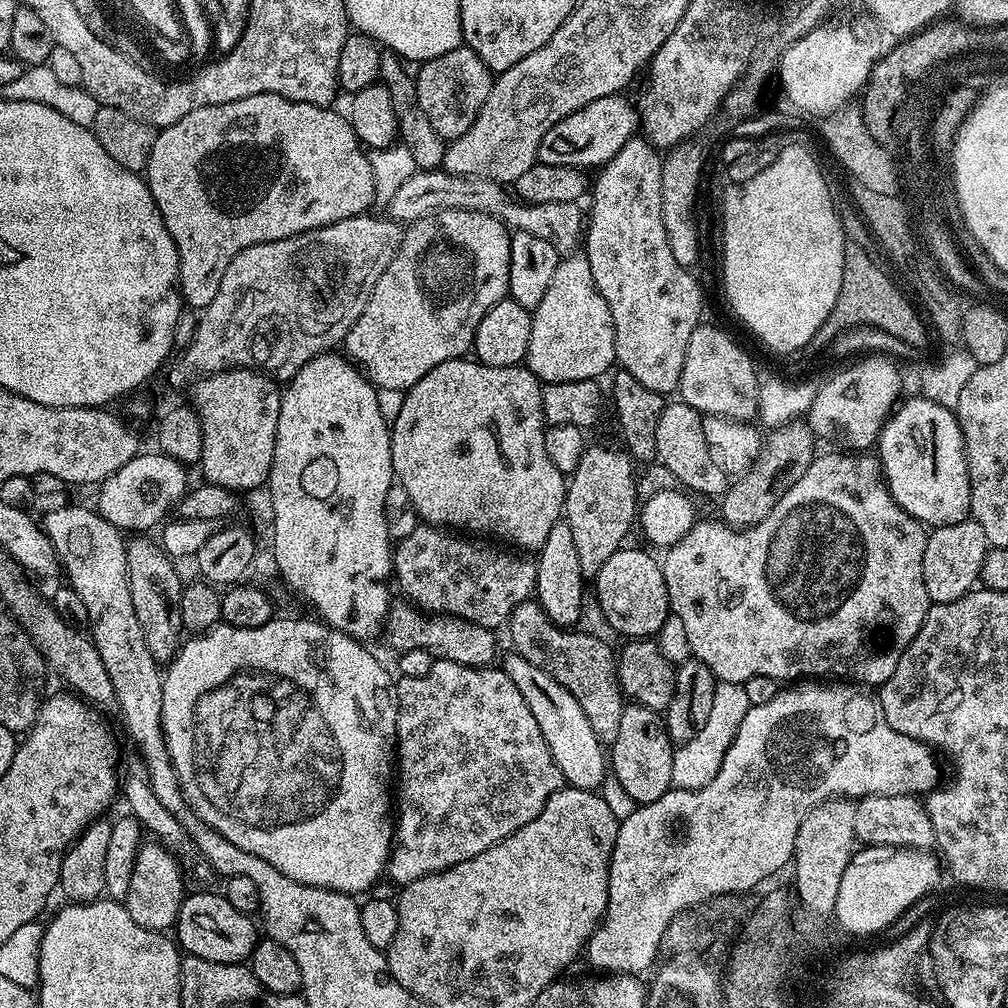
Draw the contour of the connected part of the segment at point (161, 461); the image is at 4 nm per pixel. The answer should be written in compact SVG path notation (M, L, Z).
M159 450L141 451L139 456L130 458L130 462L122 466L122 470L116 470L99 485L95 511L125 534L147 533L147 528L152 528L155 524L163 525L169 519L168 511L171 508L173 511L183 496L188 495L188 472L185 465Z

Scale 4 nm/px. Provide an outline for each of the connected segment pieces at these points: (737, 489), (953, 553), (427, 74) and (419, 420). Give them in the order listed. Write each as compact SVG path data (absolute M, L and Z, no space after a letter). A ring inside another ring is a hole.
M803 419L793 420L791 424L782 424L767 434L769 436L763 437L760 453L752 463L752 469L735 477L719 501L719 515L724 523L737 530L753 528L755 524L762 522L762 518L766 518L766 514L774 510L778 498L782 498L782 494L786 494L786 490L790 490L790 486L794 486L794 482L802 478L802 474L806 474L818 452L817 437L813 436L812 429Z
M971 518L931 529L928 532L926 554L922 554L922 578L926 582L929 601L932 604L954 602L973 591L981 579L983 562L989 549L986 530L982 530L982 526L978 526L978 522Z
M461 46L442 54L433 60L425 60L419 65L420 73L415 73L418 103L430 120L430 126L445 142L457 140L478 118L482 106L492 89L493 72L485 66L466 46Z
M475 358L447 360L438 366L434 366L434 370L430 370L418 383L413 384L411 388L404 392L402 410L398 410L398 418L394 418L390 422L392 471L399 487L400 484L404 487L404 492L408 495L413 510L420 515L419 519L423 523L435 524L436 527L445 530L469 528L472 531L469 533L479 534L484 538L495 538L513 549L532 554L542 546L542 542L546 542L546 537L550 535L550 529L561 520L566 491L565 473L560 472L558 466L554 466L554 462L550 462L550 457L546 454L545 427L546 421L542 410L542 381L528 367L486 366Z

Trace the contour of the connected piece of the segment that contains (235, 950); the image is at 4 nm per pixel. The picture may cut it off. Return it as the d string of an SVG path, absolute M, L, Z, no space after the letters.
M219 891L196 892L193 896L185 895L174 925L174 939L189 956L223 964L244 964L252 959L258 939L256 928L258 932L257 921L242 914L242 910L234 910Z

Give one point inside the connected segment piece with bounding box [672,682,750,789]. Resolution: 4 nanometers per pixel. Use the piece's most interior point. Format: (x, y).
(693, 764)

